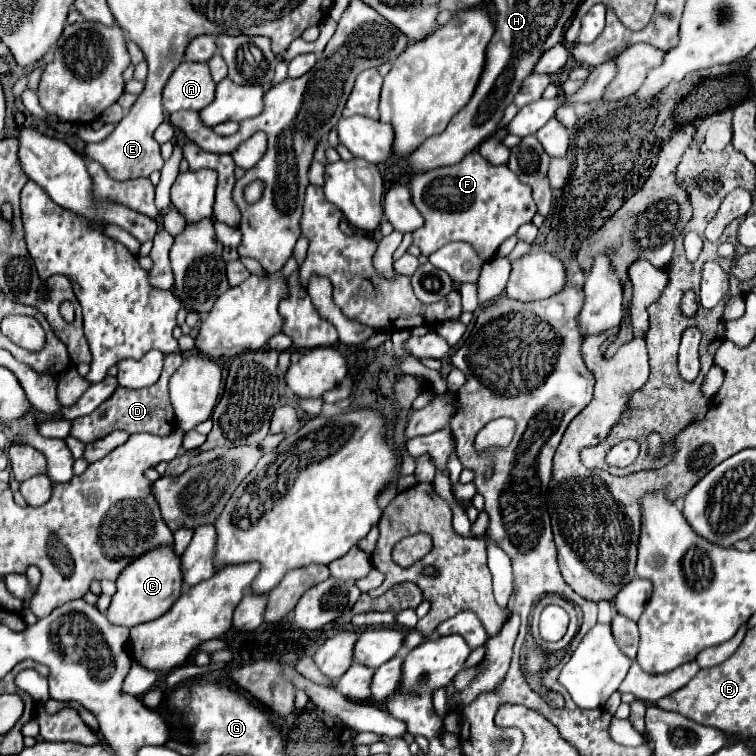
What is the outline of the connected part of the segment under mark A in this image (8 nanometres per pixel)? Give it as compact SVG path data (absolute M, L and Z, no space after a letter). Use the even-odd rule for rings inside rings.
M181 62L171 74L163 90L163 108L173 114L177 110L201 112L215 98L215 82L207 64Z

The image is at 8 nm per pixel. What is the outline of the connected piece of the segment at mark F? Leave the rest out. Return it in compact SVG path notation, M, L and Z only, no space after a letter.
M477 150L469 152L459 164L411 176L409 190L413 204L425 218L425 226L413 232L413 244L421 248L423 256L431 256L449 242L463 240L473 244L483 260L491 260L497 248L521 224L531 222L537 212L531 188L521 184L507 166L489 164Z

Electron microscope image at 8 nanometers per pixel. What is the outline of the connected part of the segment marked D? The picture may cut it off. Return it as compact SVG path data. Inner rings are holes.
M179 352L167 354L165 366L163 366L163 372L161 372L161 378L157 380L157 384L153 384L149 388L141 388L141 390L117 388L113 392L113 396L107 398L103 404L99 404L99 408L95 408L91 414L73 420L71 436L87 444L87 442L105 438L113 430L125 430L129 434L149 432L149 434L157 434L157 436L171 434L175 430L175 414L173 414L173 406L169 406L169 378L181 366L181 362L183 362L183 356ZM169 422L171 422L171 426L169 426Z

